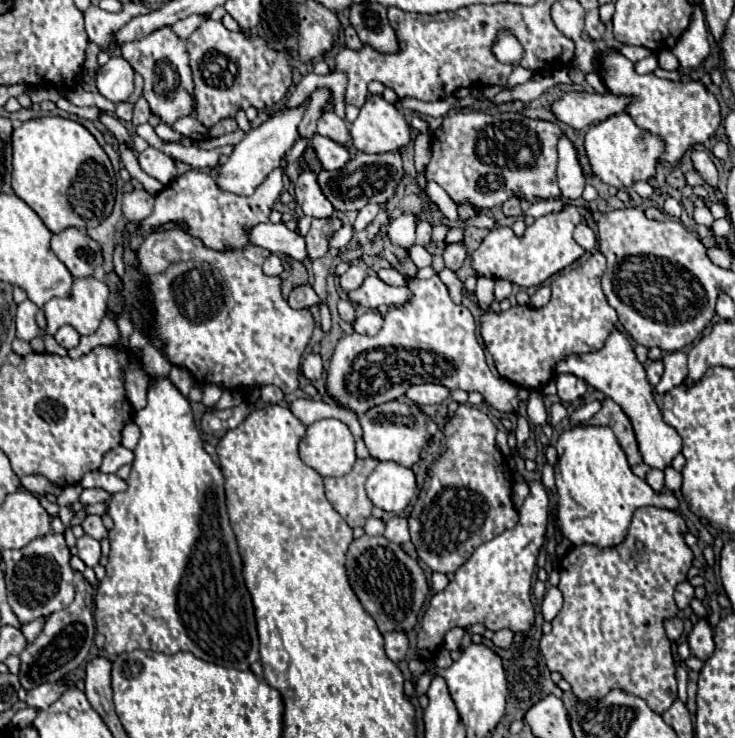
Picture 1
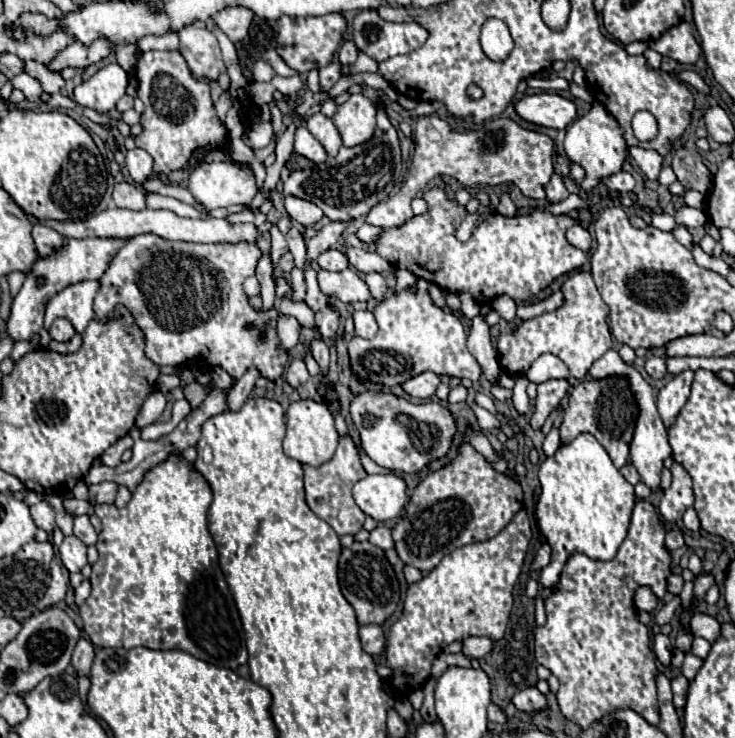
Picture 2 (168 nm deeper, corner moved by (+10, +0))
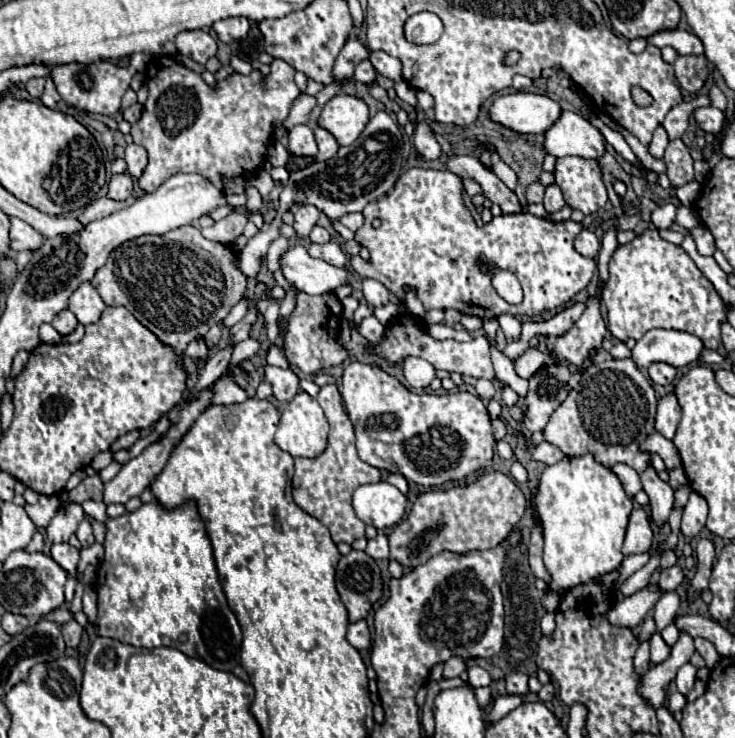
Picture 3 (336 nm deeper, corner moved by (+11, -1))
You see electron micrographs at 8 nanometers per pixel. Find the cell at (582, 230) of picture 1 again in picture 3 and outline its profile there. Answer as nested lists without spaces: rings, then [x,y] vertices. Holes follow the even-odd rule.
[[[583,230],[575,240],[575,250],[585,258],[595,258],[599,254],[599,238],[591,230]]]

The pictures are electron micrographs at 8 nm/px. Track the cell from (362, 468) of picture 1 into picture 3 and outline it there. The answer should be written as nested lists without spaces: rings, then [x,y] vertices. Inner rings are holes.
[[[335,384],[323,386],[317,396],[317,402],[325,410],[325,416],[331,426],[329,440],[323,454],[315,458],[299,458],[299,456],[295,458],[295,474],[291,480],[293,500],[301,510],[317,518],[331,532],[331,538],[335,544],[339,542],[353,544],[353,540],[365,536],[365,524],[361,524],[361,520],[355,516],[351,506],[351,496],[357,486],[381,482],[381,470],[375,466],[369,466],[357,456],[353,426],[349,416],[343,410],[343,402],[337,386]]]

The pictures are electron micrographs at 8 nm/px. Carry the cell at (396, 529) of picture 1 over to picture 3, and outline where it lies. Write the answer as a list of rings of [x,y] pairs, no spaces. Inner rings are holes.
[[[379,532],[373,540],[369,540],[365,552],[373,558],[373,560],[381,560],[381,558],[389,558],[389,546],[387,546],[387,536],[383,532]]]

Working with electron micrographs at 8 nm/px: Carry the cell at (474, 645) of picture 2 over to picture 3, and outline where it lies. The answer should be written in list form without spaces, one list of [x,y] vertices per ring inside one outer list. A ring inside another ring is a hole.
[[[457,658],[447,660],[447,662],[443,664],[443,678],[445,678],[445,680],[447,680],[447,678],[455,678],[455,676],[459,676],[465,668],[467,668],[467,666],[465,666],[465,660],[457,660]]]

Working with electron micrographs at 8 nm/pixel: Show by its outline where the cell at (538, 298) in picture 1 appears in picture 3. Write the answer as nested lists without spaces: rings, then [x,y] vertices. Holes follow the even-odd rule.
[[[573,304],[571,308],[565,308],[563,312],[555,314],[555,318],[547,320],[547,322],[535,322],[535,320],[525,320],[523,322],[523,334],[519,338],[519,342],[513,342],[511,348],[505,348],[505,356],[513,360],[513,356],[519,356],[521,352],[525,352],[525,348],[529,348],[529,340],[533,336],[565,336],[571,326],[575,324],[575,320],[585,312],[585,304]]]

